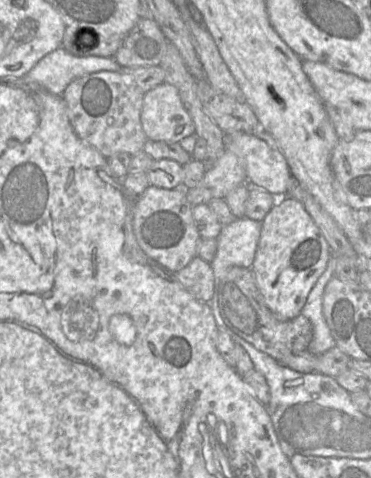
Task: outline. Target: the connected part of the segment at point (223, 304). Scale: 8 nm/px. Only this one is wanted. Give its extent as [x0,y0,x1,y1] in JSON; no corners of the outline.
[207,267,313,360]

